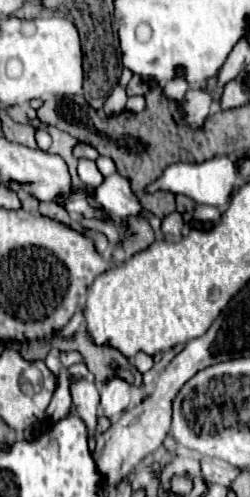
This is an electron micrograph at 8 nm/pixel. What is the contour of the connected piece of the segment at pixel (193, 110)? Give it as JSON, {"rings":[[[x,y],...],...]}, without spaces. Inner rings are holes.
{"rings":[[[190,88],[184,100],[186,100],[184,104],[186,124],[190,128],[202,128],[204,120],[210,116],[212,110],[212,96],[202,88]]]}

